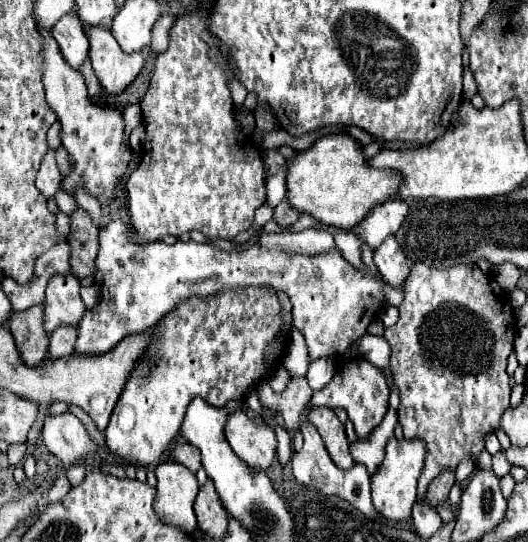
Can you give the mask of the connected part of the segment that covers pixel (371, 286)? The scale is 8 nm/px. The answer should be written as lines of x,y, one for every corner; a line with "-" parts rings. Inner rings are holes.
109,222
99,230
99,252
97,252
97,270
103,272
101,282
101,296
99,302
85,312
83,320
78,325
78,338
76,352
79,354
97,354
97,352
109,352
117,342
121,342
129,334
143,332
151,324
165,318
171,310
175,310
181,300
189,300
193,296
209,296
217,294
223,288
243,288
243,286
273,286
275,290
287,292
291,304
293,304
293,326
303,332
307,346
309,346
309,358
329,358
343,354
359,336
365,334
371,320
375,320
385,308
387,300
383,296
383,282
377,280
367,268
355,270
337,248
333,252
327,252
325,256
297,256
297,254
285,254
281,250
267,250
261,246
251,246
249,250
241,252
223,252
211,244
197,244
193,240
181,242
177,240
173,246
165,242
153,242
139,246
133,240
131,228
121,222

